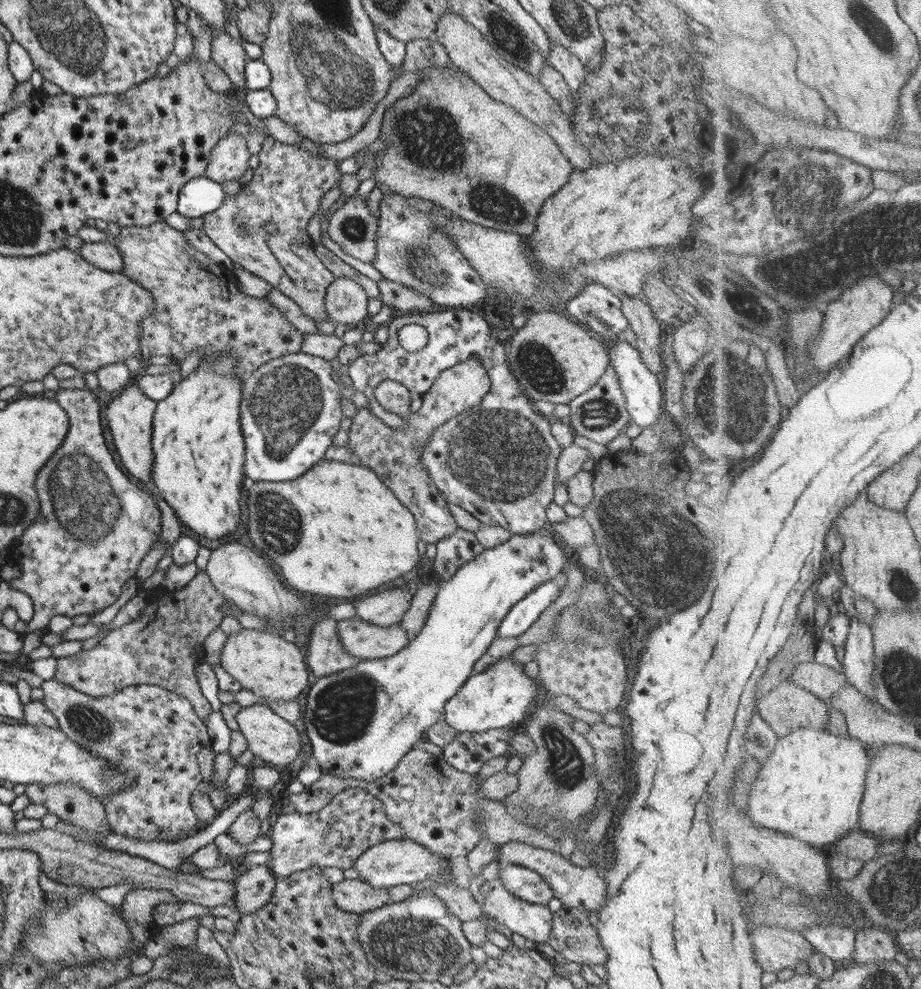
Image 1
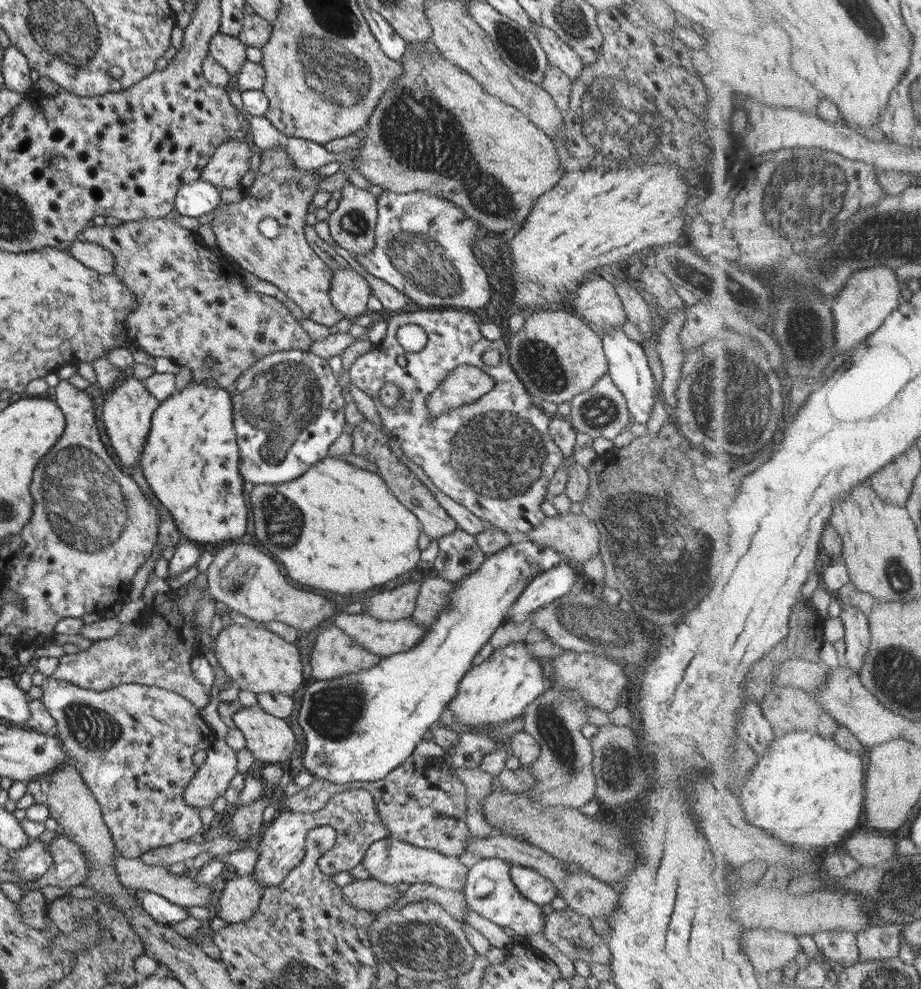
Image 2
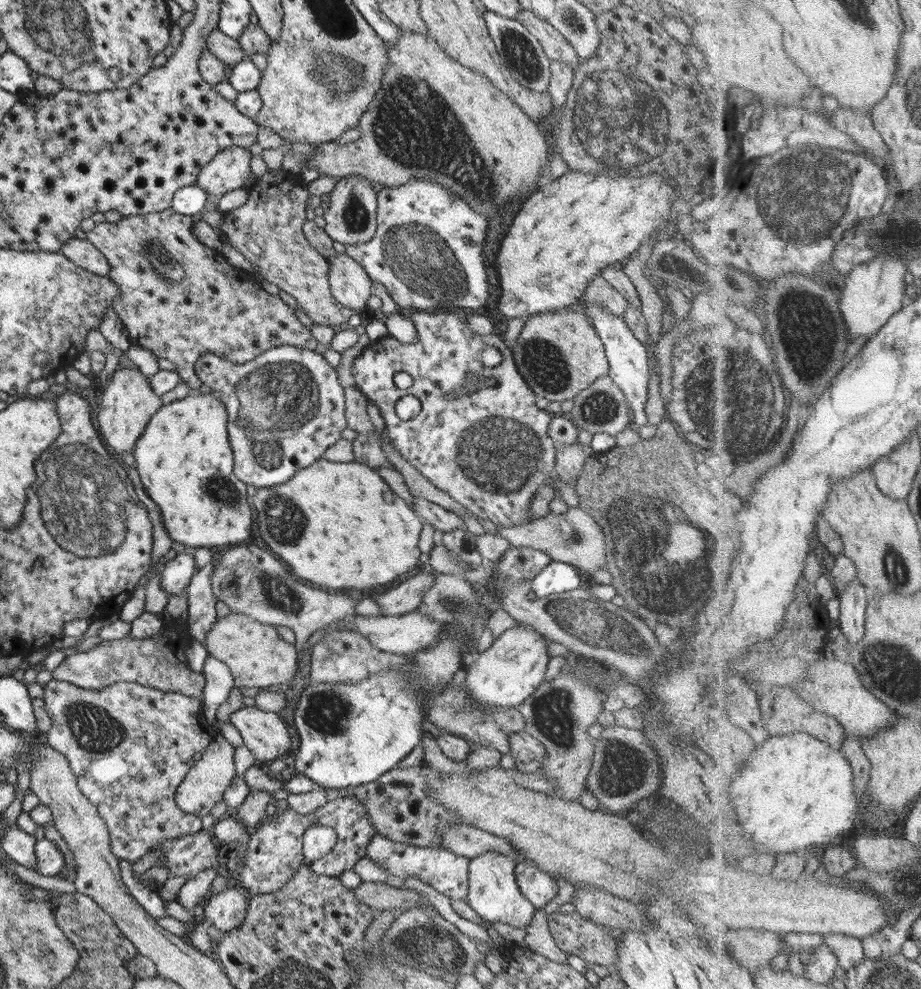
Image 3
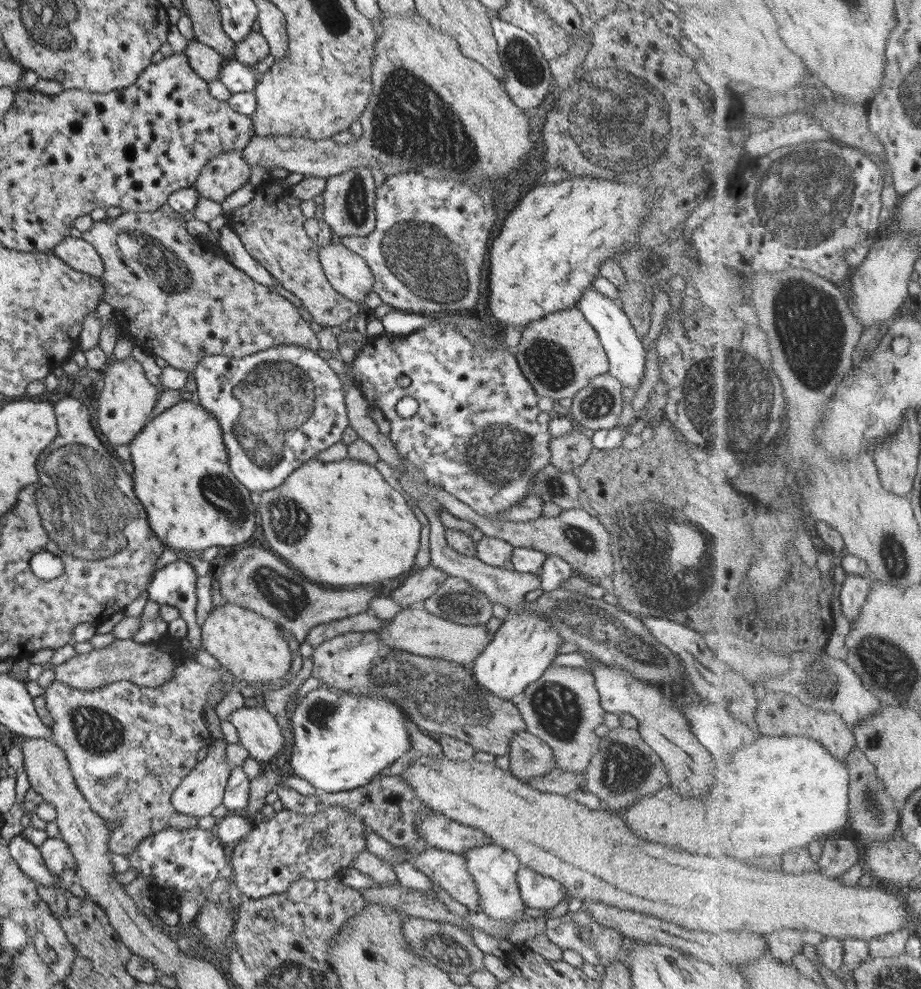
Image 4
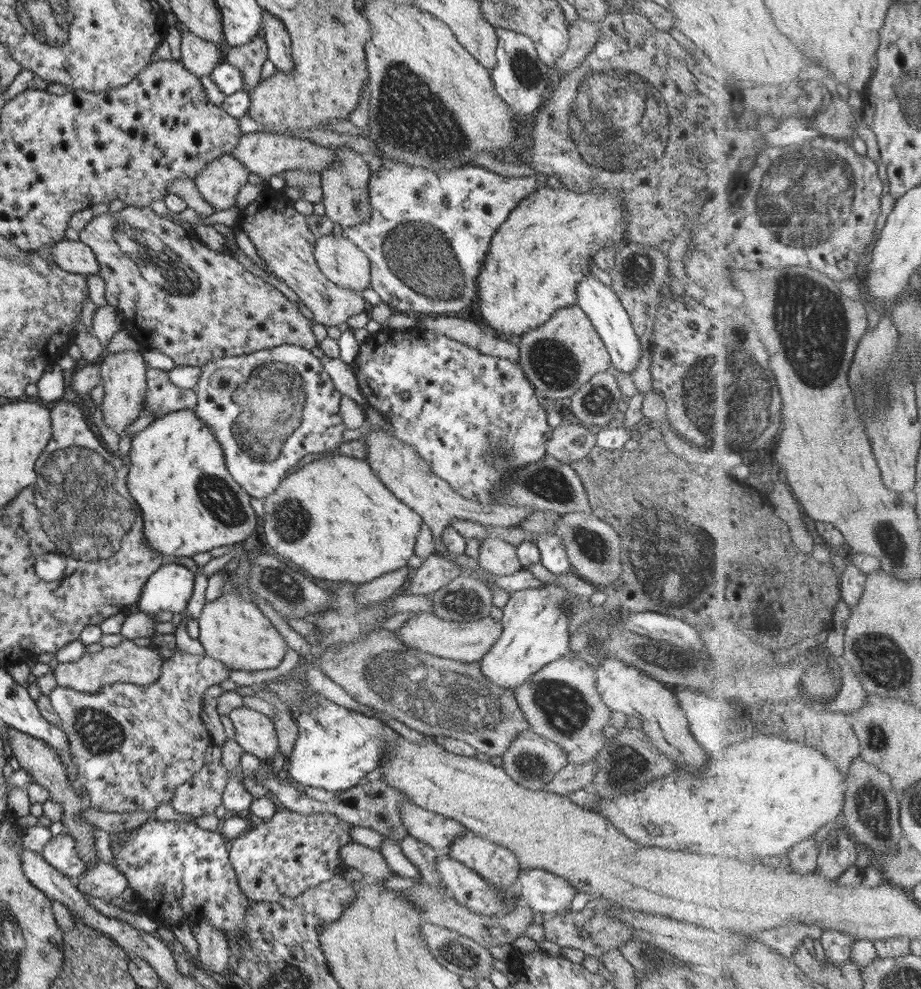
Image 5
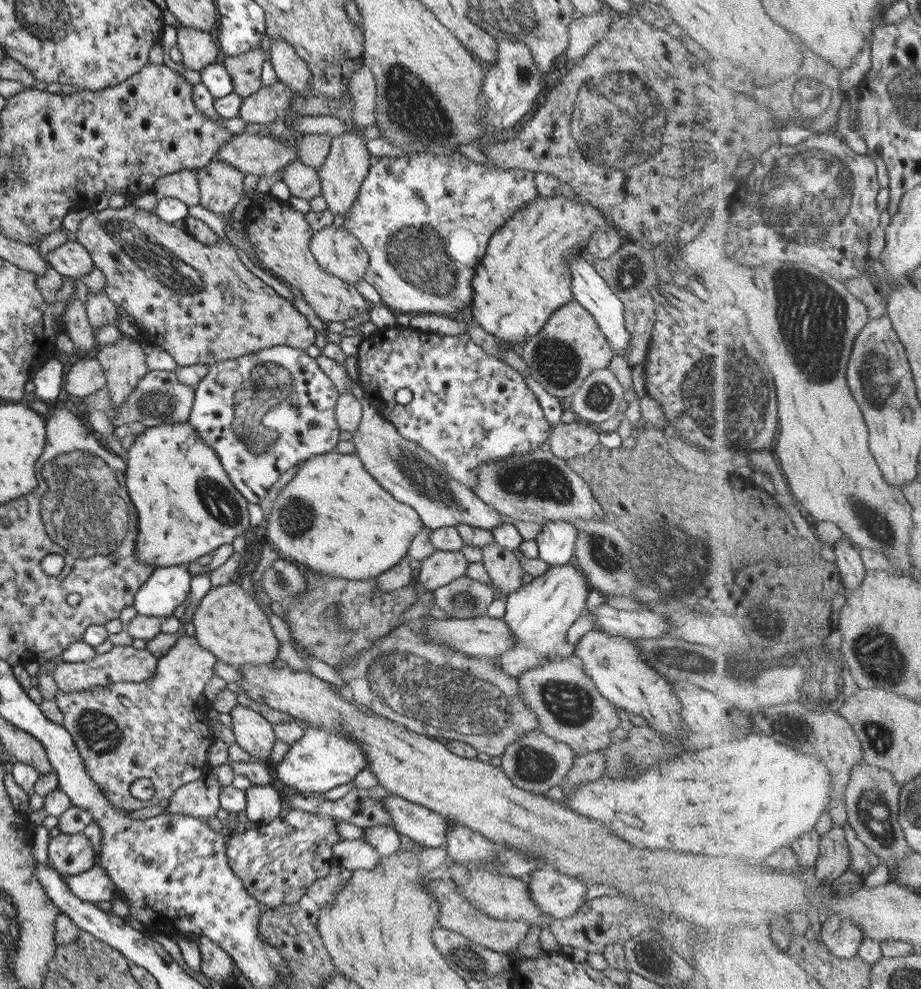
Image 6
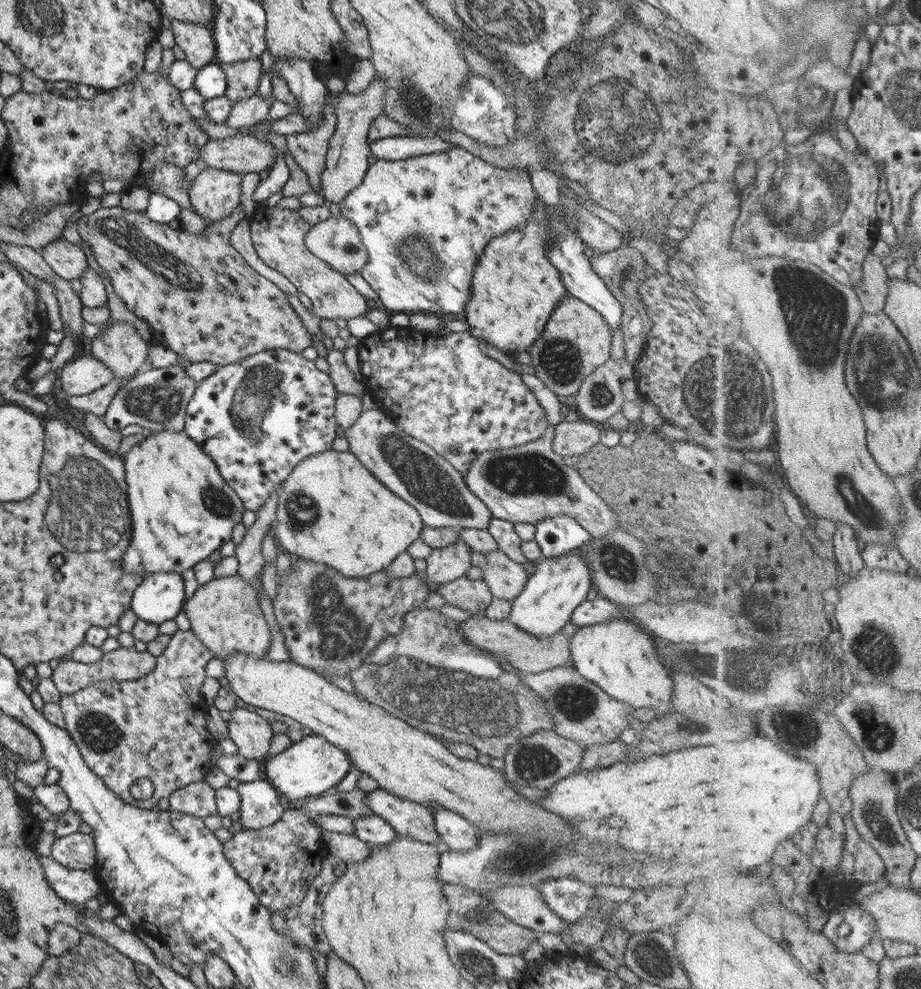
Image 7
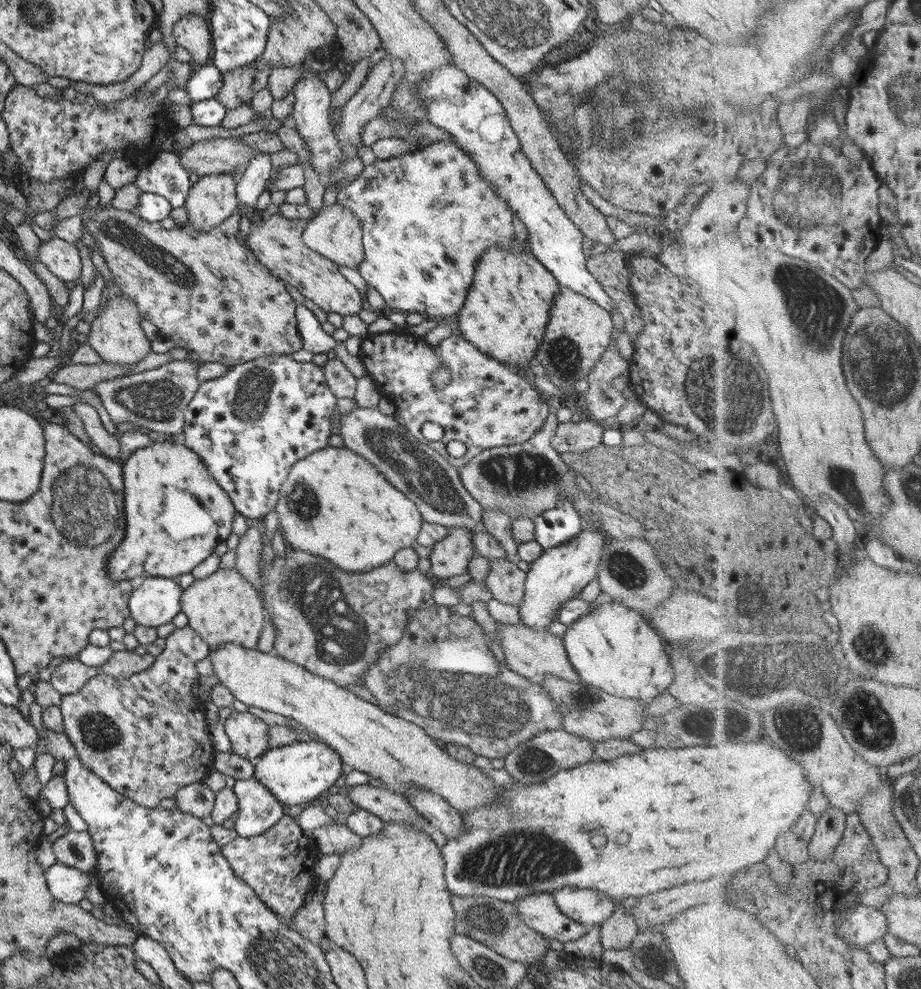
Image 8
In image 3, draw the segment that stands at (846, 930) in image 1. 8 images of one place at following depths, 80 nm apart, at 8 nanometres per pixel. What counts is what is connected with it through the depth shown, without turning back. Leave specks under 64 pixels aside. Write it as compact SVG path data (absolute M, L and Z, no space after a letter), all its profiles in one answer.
M847 934L827 935L824 936L824 943L833 950L833 954L839 960L840 967L844 970L861 965L867 960L863 941L855 936Z

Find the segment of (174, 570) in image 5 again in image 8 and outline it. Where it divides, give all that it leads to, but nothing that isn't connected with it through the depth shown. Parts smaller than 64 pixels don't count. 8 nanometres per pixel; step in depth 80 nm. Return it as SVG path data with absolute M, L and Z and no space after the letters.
M148 577L139 588L130 592L128 616L141 626L156 628L170 622L180 611L180 592L177 579Z

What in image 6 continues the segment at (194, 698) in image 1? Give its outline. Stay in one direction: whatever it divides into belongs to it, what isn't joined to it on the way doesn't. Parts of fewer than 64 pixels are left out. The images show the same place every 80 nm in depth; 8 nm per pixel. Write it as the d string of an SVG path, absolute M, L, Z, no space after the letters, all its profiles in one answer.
M113 645L105 653L95 654L89 661L65 662L57 661L57 666L51 672L52 679L58 690L63 692L79 692L91 689L94 686L106 686L115 682L141 682L155 674L156 660L146 648L135 649L131 645Z

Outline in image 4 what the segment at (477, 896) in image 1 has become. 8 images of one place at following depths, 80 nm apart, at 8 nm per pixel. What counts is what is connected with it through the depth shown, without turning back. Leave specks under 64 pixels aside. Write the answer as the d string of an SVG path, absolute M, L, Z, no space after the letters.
M492 843L469 847L461 855L465 859L467 872L475 883L480 898L481 913L495 920L518 921L523 915L521 912L527 906L521 900L515 883L516 872L520 867L517 855Z

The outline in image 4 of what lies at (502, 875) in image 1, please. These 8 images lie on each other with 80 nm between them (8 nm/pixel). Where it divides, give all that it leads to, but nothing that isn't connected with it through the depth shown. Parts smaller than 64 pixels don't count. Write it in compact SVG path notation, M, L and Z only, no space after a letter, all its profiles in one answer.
M520 866L516 872L516 885L521 900L529 908L550 910L566 896L566 888L551 877Z

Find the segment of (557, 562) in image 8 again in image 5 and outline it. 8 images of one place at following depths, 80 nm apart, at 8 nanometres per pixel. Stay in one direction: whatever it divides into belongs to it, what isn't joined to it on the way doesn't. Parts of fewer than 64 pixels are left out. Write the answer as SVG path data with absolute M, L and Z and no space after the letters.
M549 583L539 588L517 590L508 596L507 602L501 608L501 634L477 662L483 674L482 678L489 679L504 689L514 690L545 664L572 652L567 643L571 616L564 607L564 600L569 596L573 595L565 588Z

